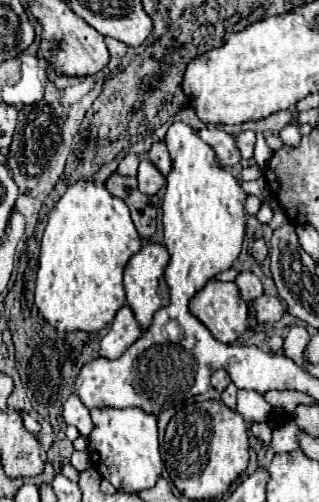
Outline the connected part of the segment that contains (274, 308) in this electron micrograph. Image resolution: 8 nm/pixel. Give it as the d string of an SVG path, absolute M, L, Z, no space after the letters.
M263 294L261 298L255 300L255 316L259 322L263 324L275 324L277 320L281 320L285 314L285 306L281 302L281 298L273 298Z

